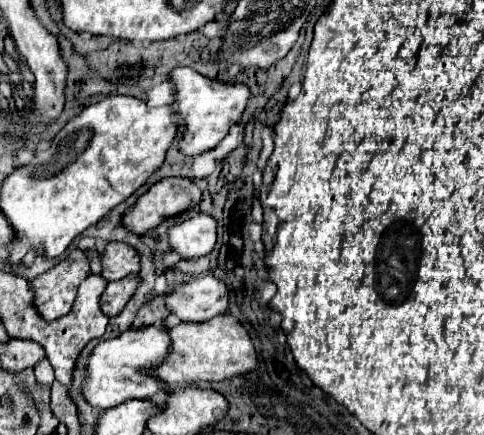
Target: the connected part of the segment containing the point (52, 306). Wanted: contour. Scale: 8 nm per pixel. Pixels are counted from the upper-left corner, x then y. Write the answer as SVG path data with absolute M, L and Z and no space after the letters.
M86 250L70 252L62 262L58 262L48 272L32 280L36 292L36 304L42 318L56 320L72 310L76 300L76 290L82 280L90 276L90 258Z

